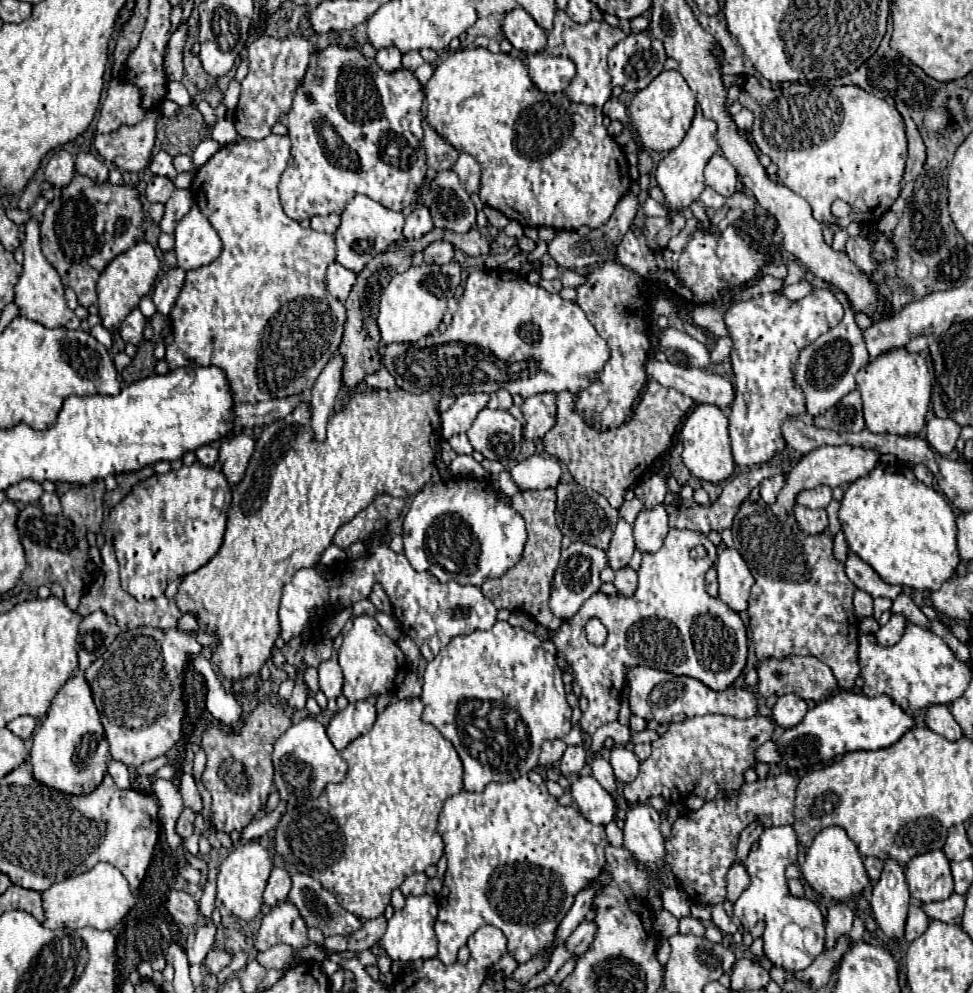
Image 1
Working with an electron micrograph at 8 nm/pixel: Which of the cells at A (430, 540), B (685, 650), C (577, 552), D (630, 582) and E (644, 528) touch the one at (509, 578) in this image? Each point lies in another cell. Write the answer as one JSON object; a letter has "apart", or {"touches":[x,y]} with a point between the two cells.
{"A":{"touches":[523,547]},"B":{"touches":[558,628]},"C":{"touches":[552,588]},"D":"apart","E":"apart"}

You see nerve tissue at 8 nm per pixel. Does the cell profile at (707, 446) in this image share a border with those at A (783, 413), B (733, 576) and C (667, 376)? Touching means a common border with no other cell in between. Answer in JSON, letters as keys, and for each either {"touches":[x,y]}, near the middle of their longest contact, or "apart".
{"A":{"touches":[730,441]},"B":"apart","C":{"touches":[712,404]}}

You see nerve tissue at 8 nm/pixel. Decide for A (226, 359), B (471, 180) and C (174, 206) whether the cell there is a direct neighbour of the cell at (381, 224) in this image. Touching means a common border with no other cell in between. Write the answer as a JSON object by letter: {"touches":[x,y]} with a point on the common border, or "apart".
{"A":{"touches":[335,248]},"B":"apart","C":"apart"}

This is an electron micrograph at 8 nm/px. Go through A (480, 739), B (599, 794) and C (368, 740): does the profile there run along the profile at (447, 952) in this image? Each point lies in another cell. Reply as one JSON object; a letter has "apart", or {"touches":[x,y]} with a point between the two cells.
{"A":{"touches":[498,781]},"B":{"touches":[585,817]},"C":{"touches":[439,819]}}

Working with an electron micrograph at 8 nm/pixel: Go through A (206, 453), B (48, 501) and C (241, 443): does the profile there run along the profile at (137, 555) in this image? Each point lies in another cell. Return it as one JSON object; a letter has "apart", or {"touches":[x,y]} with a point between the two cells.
{"A":{"touches":[203,464]},"B":"apart","C":{"touches":[226,478]}}

